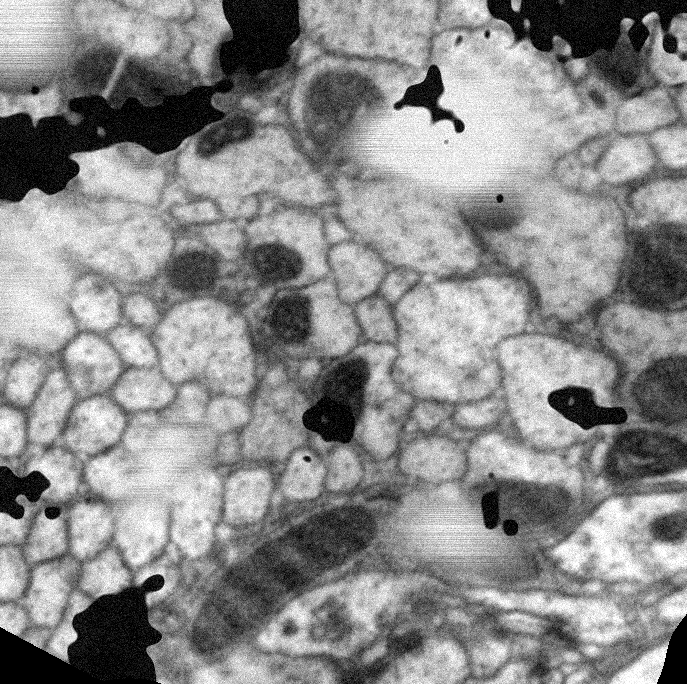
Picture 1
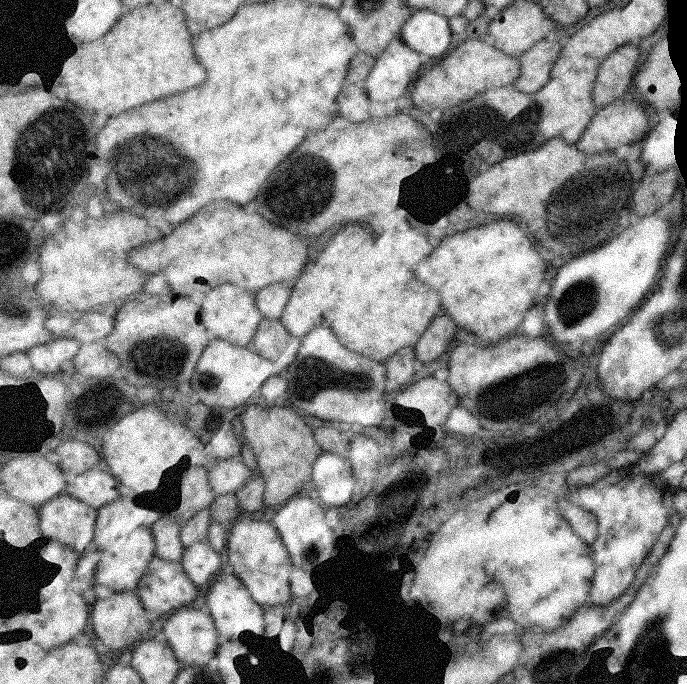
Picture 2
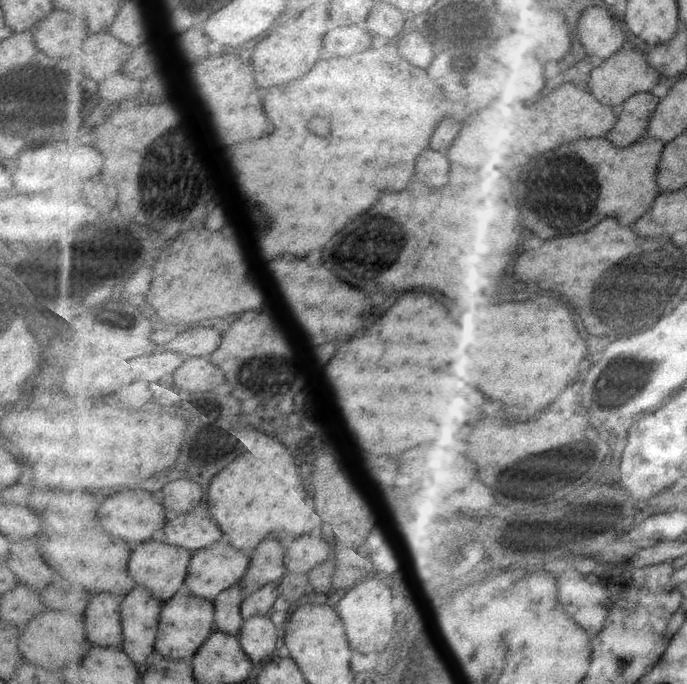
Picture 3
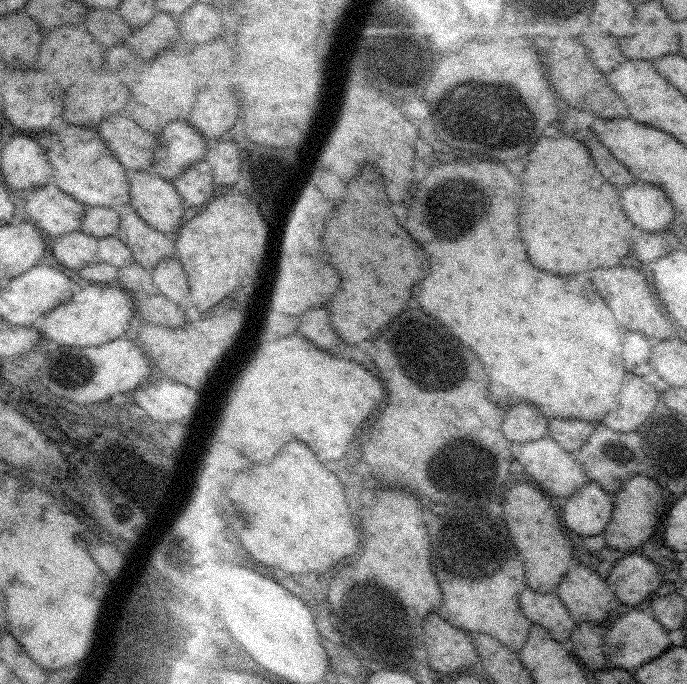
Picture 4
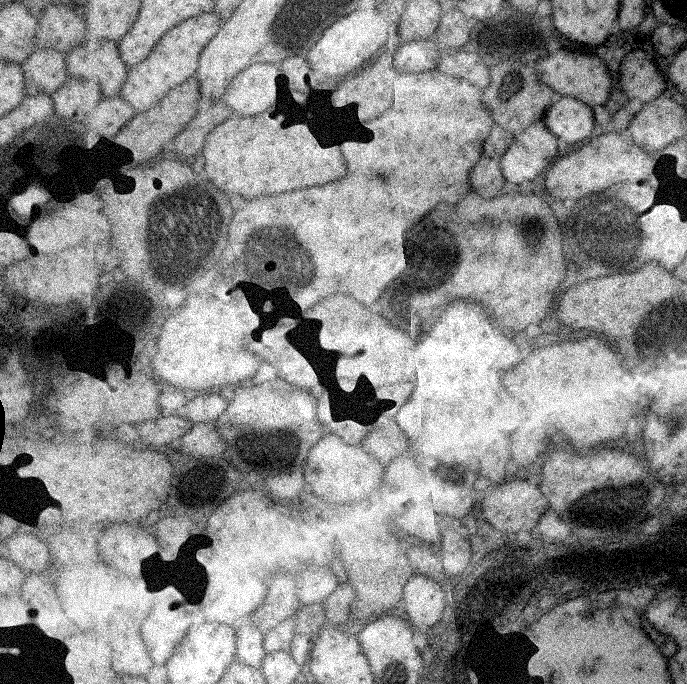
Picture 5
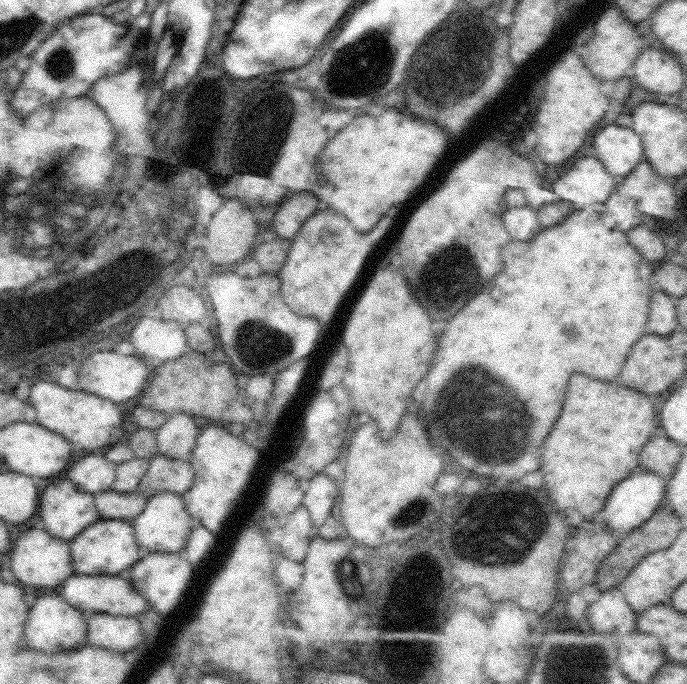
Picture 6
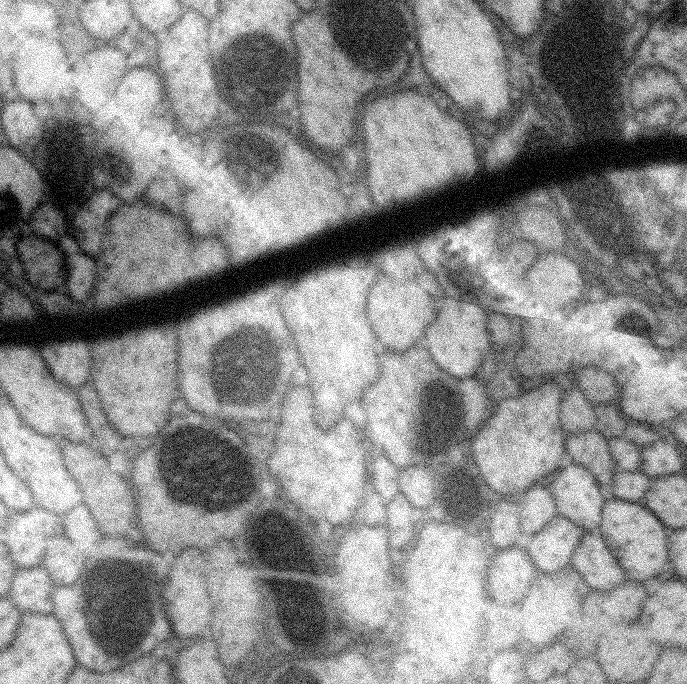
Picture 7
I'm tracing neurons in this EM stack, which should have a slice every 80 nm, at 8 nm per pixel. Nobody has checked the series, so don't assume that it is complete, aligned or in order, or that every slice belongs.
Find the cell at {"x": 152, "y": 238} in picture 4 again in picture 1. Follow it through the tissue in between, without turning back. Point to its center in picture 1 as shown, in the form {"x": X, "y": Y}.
{"x": 192, "y": 404}

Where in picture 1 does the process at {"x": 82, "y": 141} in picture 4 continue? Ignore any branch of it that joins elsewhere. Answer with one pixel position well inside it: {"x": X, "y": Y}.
{"x": 96, "y": 426}

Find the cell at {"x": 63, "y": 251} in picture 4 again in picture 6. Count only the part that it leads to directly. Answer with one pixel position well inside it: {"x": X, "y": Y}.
{"x": 93, "y": 472}

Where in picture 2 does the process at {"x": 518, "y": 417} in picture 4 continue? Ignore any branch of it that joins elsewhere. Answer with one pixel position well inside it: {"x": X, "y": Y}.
{"x": 353, "y": 102}

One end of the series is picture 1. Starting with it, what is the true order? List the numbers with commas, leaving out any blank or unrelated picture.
1, 6, 3, 2, 5, 7, 4

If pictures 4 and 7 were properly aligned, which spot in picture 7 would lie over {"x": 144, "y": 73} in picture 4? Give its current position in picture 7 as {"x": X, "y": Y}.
{"x": 562, "y": 624}

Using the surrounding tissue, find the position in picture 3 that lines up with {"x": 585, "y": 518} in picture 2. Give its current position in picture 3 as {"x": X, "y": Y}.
{"x": 591, "y": 604}

